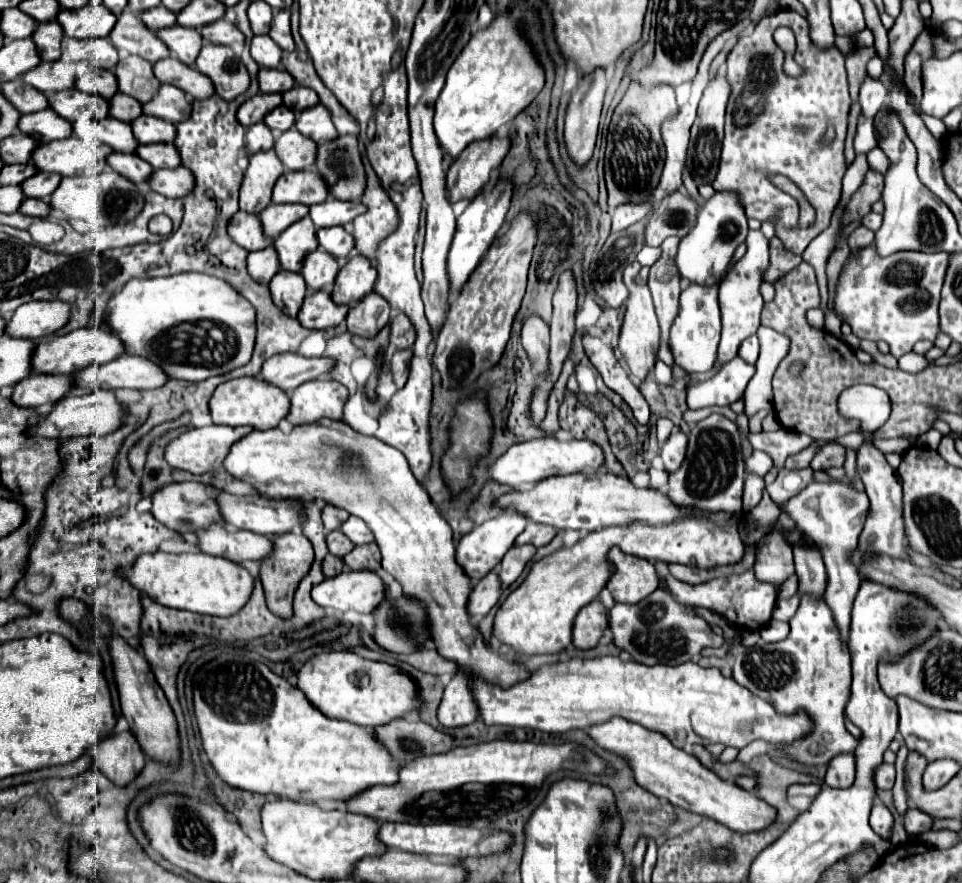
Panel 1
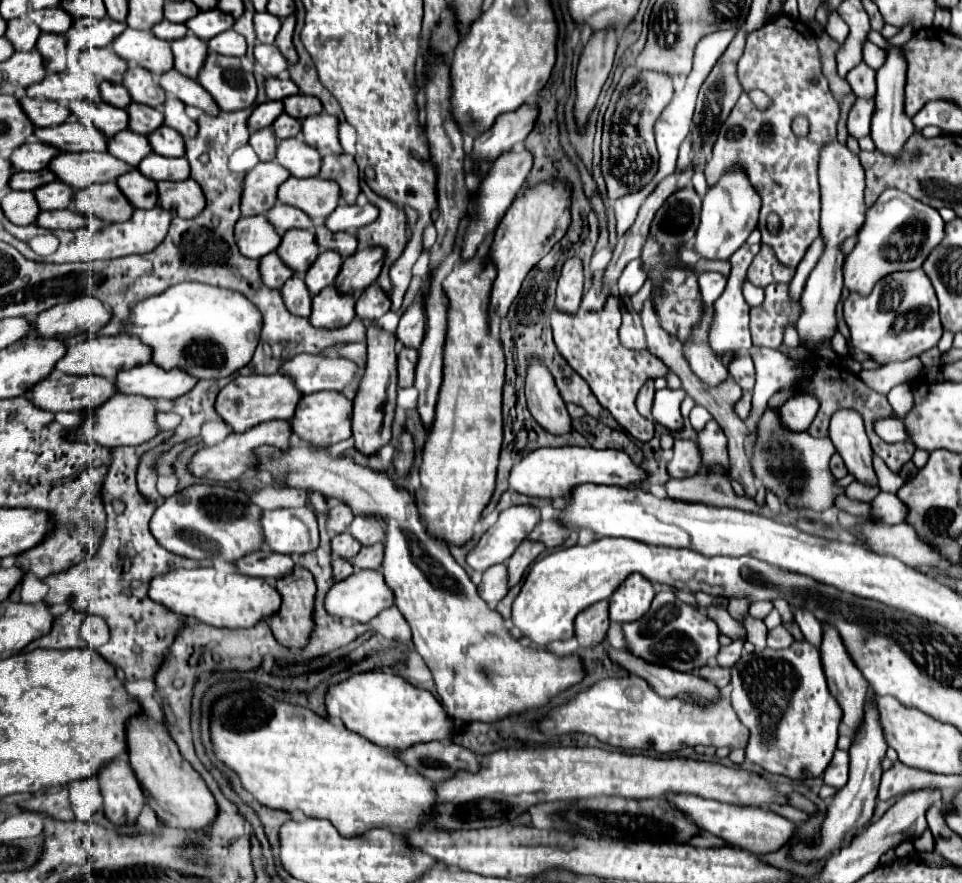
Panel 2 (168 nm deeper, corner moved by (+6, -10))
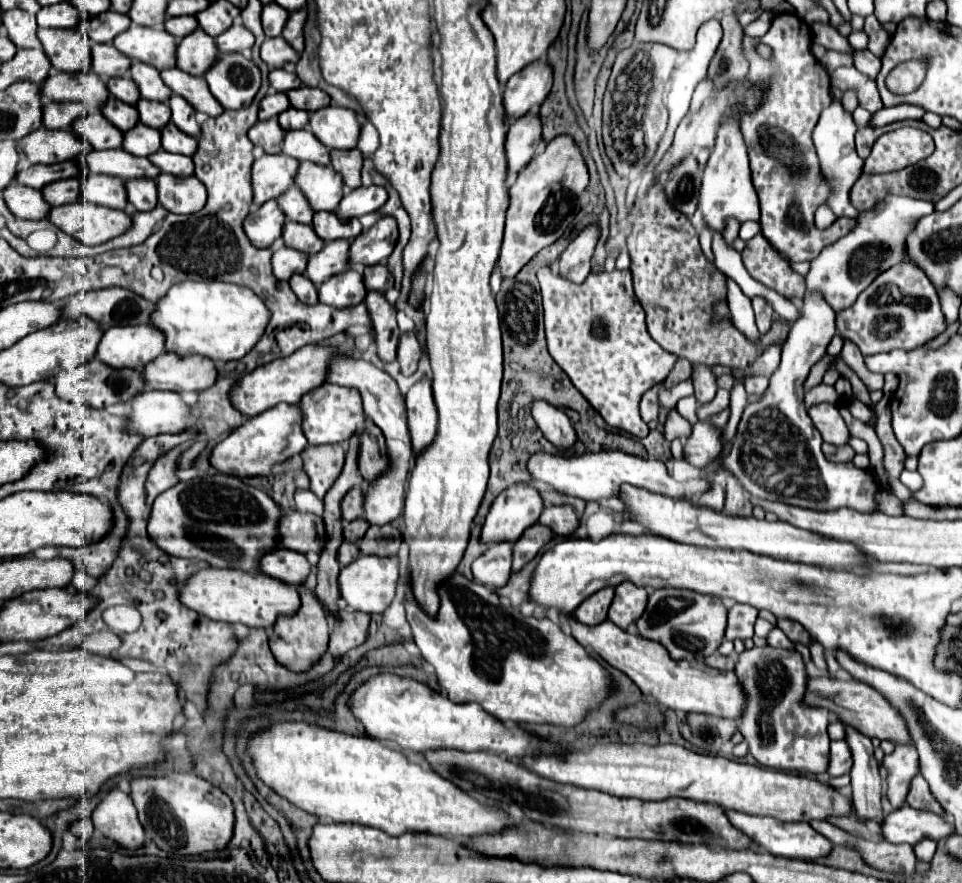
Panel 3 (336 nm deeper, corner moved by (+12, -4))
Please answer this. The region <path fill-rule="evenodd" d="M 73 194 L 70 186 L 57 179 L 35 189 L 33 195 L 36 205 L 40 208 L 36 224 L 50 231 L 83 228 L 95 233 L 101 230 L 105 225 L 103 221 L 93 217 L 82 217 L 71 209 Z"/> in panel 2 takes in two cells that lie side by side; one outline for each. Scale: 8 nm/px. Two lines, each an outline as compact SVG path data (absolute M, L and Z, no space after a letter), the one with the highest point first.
M57 179L39 186L33 192L36 205L39 206L40 211L71 208L73 194L74 191L70 186L66 186L65 183Z
M71 208L40 211L36 219L36 224L50 231L83 228L91 231L91 233L101 230L105 225L98 218L82 217Z

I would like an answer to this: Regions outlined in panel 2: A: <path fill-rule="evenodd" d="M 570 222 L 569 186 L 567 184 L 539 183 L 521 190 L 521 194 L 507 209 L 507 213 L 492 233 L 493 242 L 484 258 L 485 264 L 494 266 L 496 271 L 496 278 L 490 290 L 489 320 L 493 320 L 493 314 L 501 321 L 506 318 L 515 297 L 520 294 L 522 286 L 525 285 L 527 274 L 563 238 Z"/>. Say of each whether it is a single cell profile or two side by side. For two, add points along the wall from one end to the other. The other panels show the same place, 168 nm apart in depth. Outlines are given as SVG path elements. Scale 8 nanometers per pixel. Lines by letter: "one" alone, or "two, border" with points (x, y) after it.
A: one

